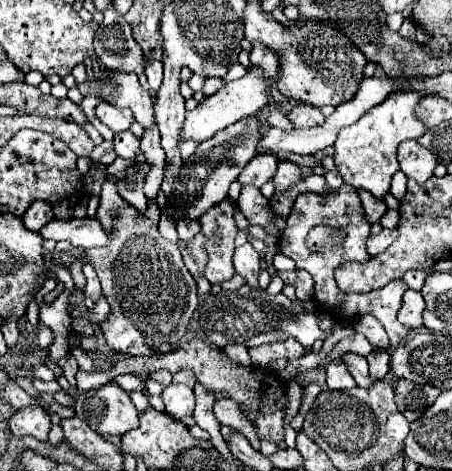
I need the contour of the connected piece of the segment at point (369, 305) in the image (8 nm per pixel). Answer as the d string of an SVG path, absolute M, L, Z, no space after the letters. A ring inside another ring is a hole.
M342 184L338 190L328 188L322 194L318 194L318 192L300 194L296 198L296 202L294 202L292 214L288 216L286 230L278 238L278 248L280 248L280 252L284 256L288 256L288 258L292 258L296 262L296 268L304 268L304 270L308 270L312 274L316 302L326 306L326 310L336 320L356 320L360 316L372 314L386 328L392 346L398 346L412 332L410 326L400 324L398 318L396 318L396 314L400 310L400 296L406 292L406 284L402 282L402 279L393 280L384 288L378 288L378 290L368 292L368 294L344 294L336 286L336 280L334 280L334 270L340 264L350 262L350 260L356 260L356 262L368 262L370 260L370 254L366 252L366 246L364 246L368 236L370 236L370 224L364 218L364 210L362 210L358 192L356 192L356 188L352 188L348 184ZM316 224L326 224L326 226L338 228L342 232L336 232L334 236L328 238L326 246L320 248L320 254L314 254L314 262L304 262L304 254L302 252L304 252L304 242L306 242L306 236L308 236L308 228L312 228Z

